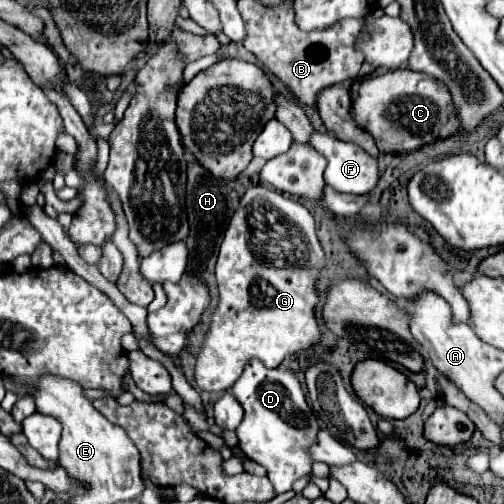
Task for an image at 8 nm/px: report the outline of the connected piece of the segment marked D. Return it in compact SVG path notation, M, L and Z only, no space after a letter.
M251 360L245 372L231 388L233 396L241 402L245 418L237 428L239 448L255 462L269 470L269 480L277 494L291 490L293 482L311 472L311 458L305 452L315 442L319 422L307 406L303 388L297 376L283 368L265 368L259 360Z

